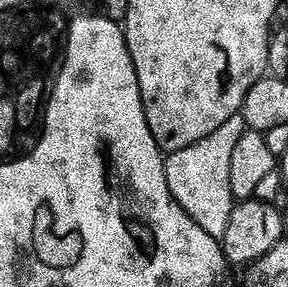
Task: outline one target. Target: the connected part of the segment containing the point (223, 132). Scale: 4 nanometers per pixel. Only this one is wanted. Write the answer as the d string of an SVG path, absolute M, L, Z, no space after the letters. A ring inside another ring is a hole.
M234 112L217 124L215 132L203 136L203 140L193 140L187 148L169 150L164 155L167 188L171 196L179 208L183 208L183 212L187 212L187 216L207 232L207 236L218 240L227 228L227 219L235 205L230 179L231 152L245 129L243 116Z

